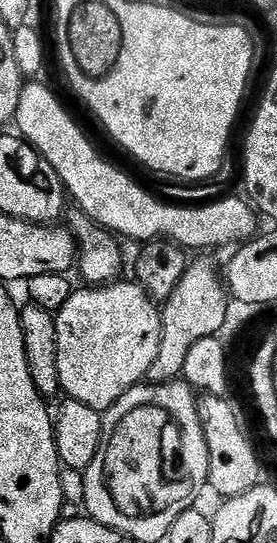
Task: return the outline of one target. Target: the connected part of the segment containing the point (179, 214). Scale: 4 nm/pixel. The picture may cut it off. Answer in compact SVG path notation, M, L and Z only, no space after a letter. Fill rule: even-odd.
M41 81L26 82L19 97L16 130L22 139L27 140L41 154L42 159L49 162L51 169L55 169L68 198L81 207L86 217L93 219L98 226L104 227L122 240L138 239L138 244L144 245L153 239L167 239L190 252L197 251L193 253L209 253L212 247L232 248L234 245L244 244L258 234L258 212L244 198L217 199L214 203L203 204L202 207L160 203L151 192L144 191L127 172L108 163L93 148L92 141L81 132L80 125L65 112L56 93L37 82Z

